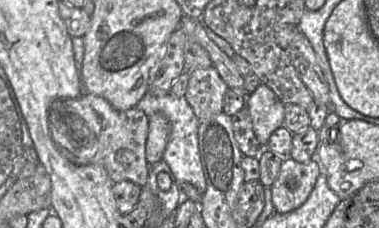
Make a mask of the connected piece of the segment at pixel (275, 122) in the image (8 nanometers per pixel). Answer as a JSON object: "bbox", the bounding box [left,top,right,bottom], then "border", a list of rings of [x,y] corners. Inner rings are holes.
{"bbox":[245,83,285,150],"border":[[[260,83],[254,92],[247,94],[245,108],[250,114],[254,134],[263,150],[271,134],[283,126],[285,106],[268,86]]]}

